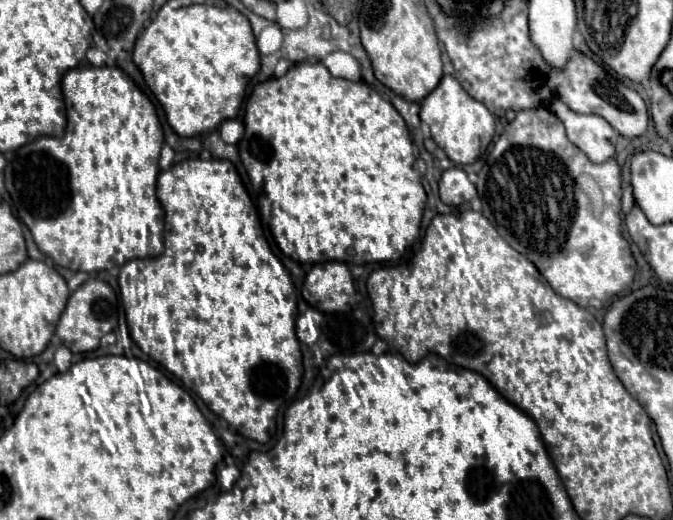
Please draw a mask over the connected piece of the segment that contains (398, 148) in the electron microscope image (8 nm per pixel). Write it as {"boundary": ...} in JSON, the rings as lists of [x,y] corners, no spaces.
{"boundary":[[[301,62],[295,64],[285,76],[281,78],[269,78],[265,82],[259,82],[245,106],[245,134],[241,142],[237,144],[241,160],[245,168],[250,168],[248,174],[252,187],[258,193],[258,204],[262,227],[268,225],[275,242],[283,254],[298,262],[307,264],[319,264],[319,262],[345,262],[345,264],[367,264],[367,262],[391,262],[399,260],[419,238],[419,226],[421,216],[425,210],[427,194],[421,186],[421,174],[417,172],[413,146],[409,140],[409,130],[401,114],[393,108],[391,102],[383,100],[373,88],[369,88],[365,82],[349,82],[345,78],[335,78],[329,74],[329,70],[321,62]]]}

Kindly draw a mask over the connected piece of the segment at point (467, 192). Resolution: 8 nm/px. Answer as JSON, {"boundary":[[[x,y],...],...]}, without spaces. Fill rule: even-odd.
{"boundary":[[[449,168],[443,172],[439,182],[439,194],[441,200],[449,206],[461,206],[477,196],[475,186],[469,182],[467,174],[461,168]]]}

